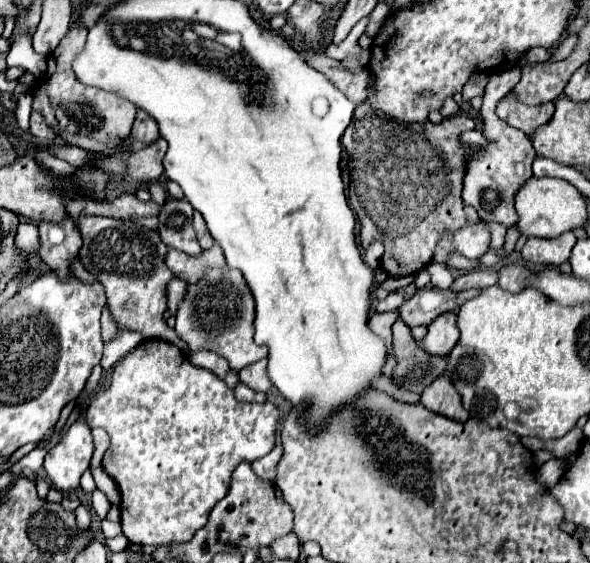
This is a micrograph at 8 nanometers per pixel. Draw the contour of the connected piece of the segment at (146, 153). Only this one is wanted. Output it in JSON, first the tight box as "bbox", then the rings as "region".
{"bbox":[122,138,168,194],"region":[[[158,138],[154,144],[132,152],[132,156],[126,160],[128,170],[122,176],[126,192],[132,194],[140,186],[146,186],[150,182],[160,180],[160,176],[164,172],[162,158],[166,154],[166,148],[168,148],[168,144],[164,142],[164,138]]]}

